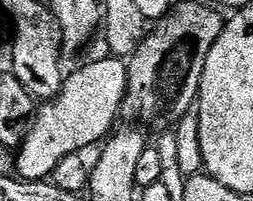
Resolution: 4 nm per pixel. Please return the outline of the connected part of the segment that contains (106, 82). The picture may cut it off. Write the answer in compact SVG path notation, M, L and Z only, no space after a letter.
M110 54L104 60L95 60L75 73L68 75L63 81L63 91L54 100L48 100L35 113L35 124L21 147L17 150L17 176L24 181L46 181L57 170L57 162L82 153L82 148L91 148L95 143L106 141L116 127L115 119L120 119L123 110L123 99L127 89L128 61Z

